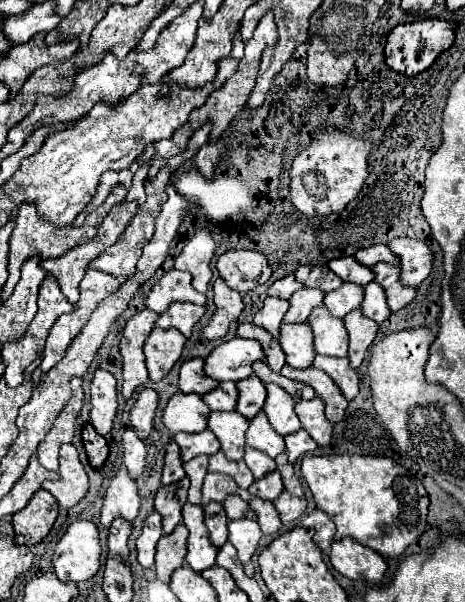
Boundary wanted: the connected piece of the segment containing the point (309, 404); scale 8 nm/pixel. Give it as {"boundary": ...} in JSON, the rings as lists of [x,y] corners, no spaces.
{"boundary":[[[318,398],[300,400],[296,404],[296,414],[302,422],[302,428],[316,440],[318,446],[330,444],[332,438],[332,424],[324,416],[324,404]]]}

